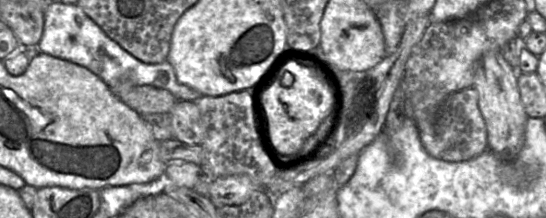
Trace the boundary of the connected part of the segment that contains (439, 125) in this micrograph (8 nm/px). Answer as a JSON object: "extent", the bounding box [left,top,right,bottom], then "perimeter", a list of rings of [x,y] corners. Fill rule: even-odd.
{"extent":[417,87,488,161],"perimeter":[[[472,87],[446,97],[427,122],[417,124],[417,129],[427,154],[442,161],[468,161],[488,148],[486,125],[478,106],[478,93]]]}

